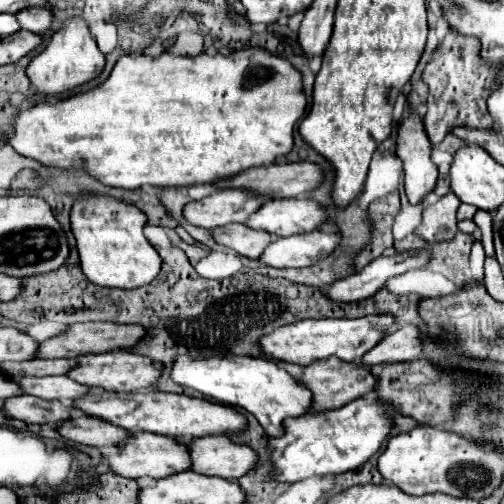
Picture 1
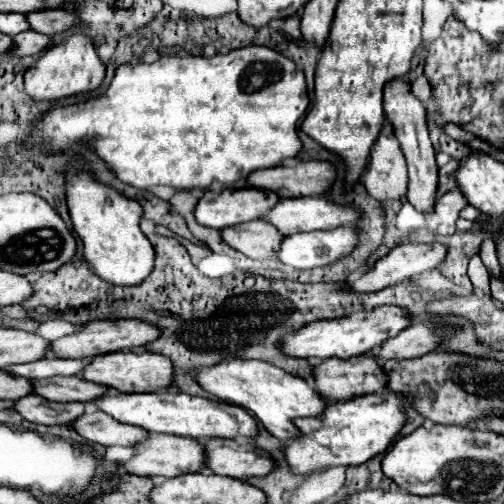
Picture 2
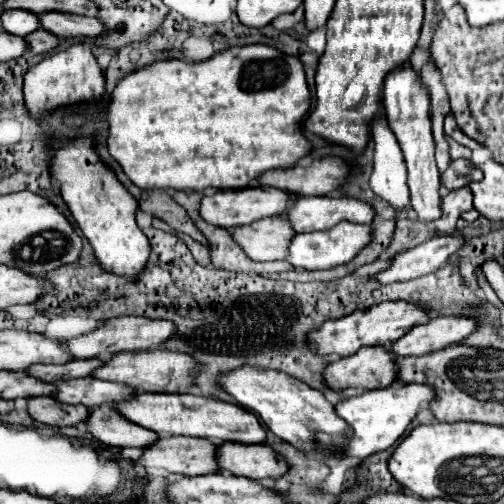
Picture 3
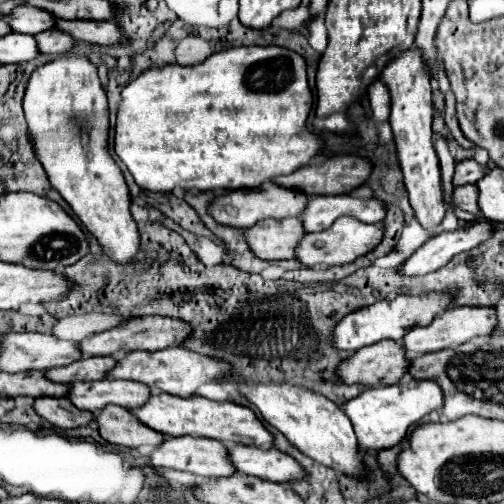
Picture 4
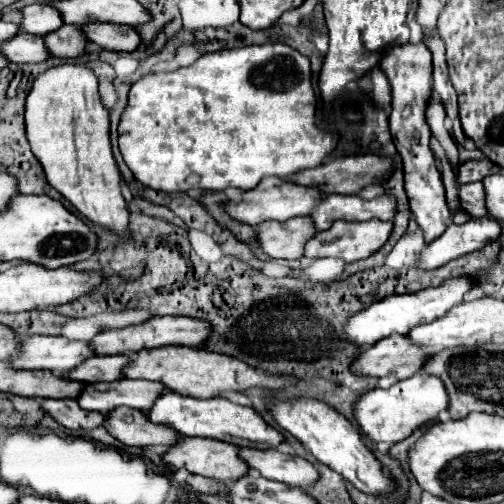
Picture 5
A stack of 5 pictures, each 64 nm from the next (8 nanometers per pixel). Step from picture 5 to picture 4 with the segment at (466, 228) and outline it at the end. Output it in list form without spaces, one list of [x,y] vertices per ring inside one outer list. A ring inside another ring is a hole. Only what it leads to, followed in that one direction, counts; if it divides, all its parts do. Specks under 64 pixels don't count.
[[[476,222],[468,228],[458,228],[454,232],[442,232],[432,236],[422,244],[410,258],[398,266],[400,276],[424,276],[446,266],[452,256],[468,252],[492,236],[492,226],[488,222]]]

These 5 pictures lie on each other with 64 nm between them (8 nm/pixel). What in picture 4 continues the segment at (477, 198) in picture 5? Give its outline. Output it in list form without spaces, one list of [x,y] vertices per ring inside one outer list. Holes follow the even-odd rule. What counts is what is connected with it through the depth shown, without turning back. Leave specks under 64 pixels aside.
[[[468,184],[468,186],[458,186],[458,188],[454,188],[454,192],[452,192],[450,204],[456,206],[456,208],[460,208],[460,210],[478,210],[476,198],[478,198],[476,186],[472,186],[472,184]]]

